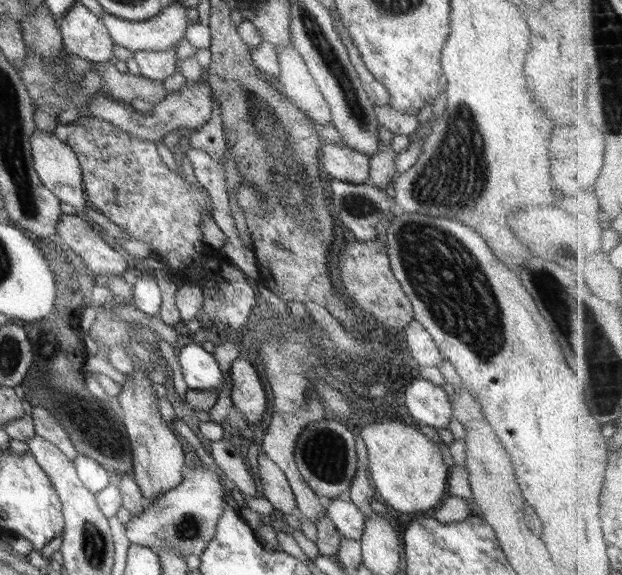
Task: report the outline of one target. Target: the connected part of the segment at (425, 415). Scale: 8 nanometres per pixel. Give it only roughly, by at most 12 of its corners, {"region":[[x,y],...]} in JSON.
{"region":[[413,379],[404,410],[415,422],[445,428],[450,398],[439,386]]}

